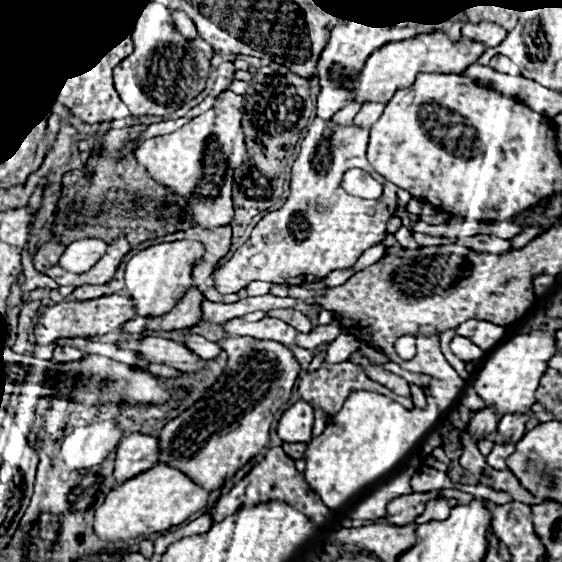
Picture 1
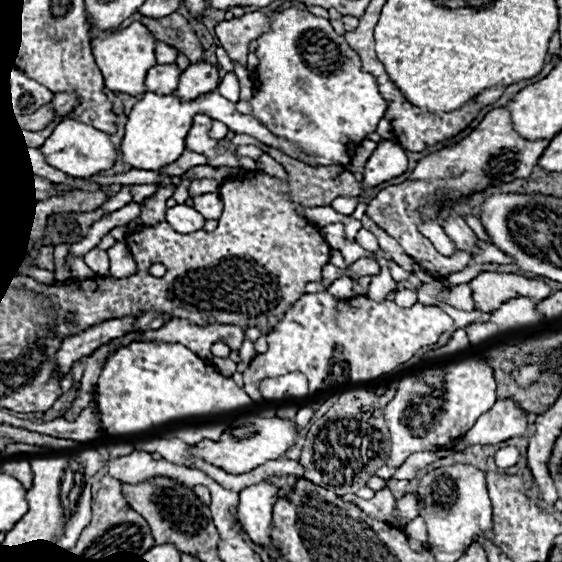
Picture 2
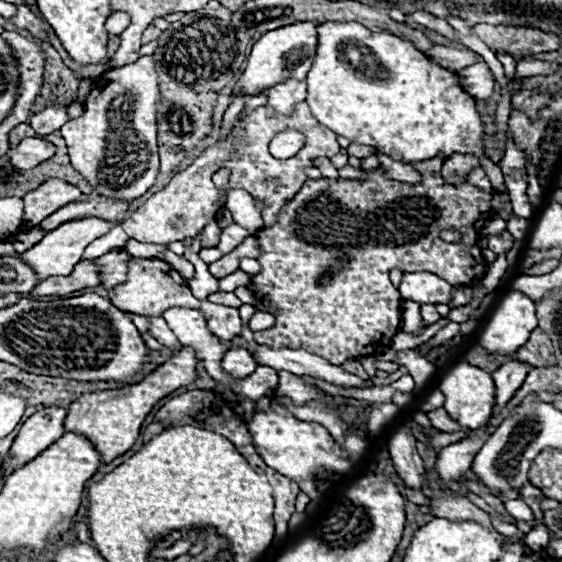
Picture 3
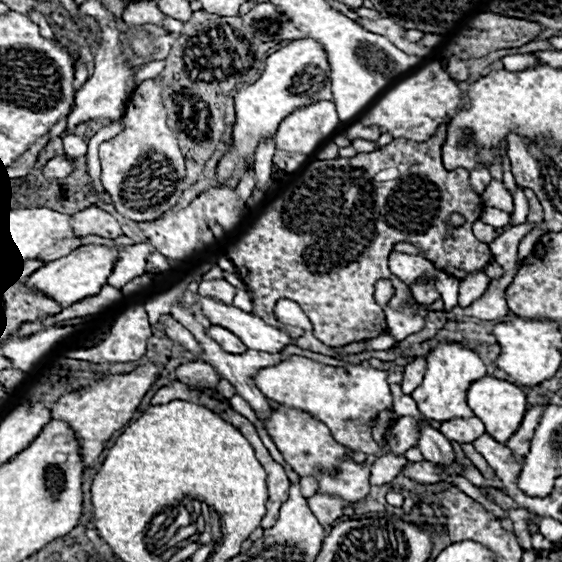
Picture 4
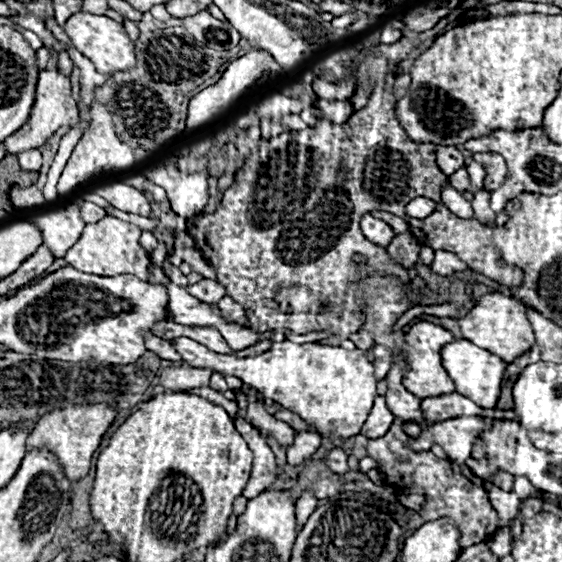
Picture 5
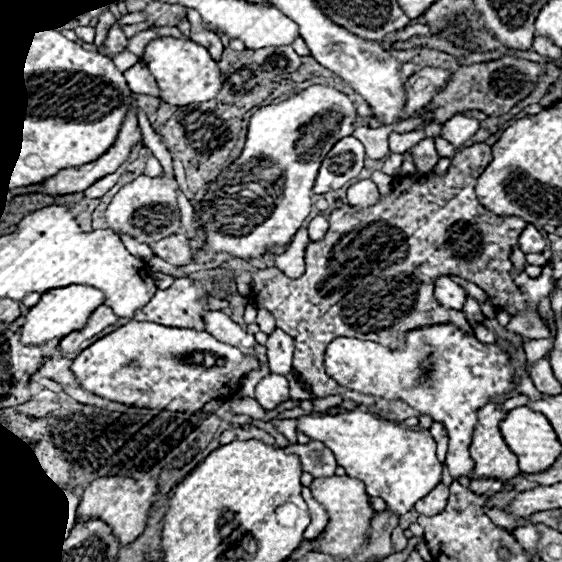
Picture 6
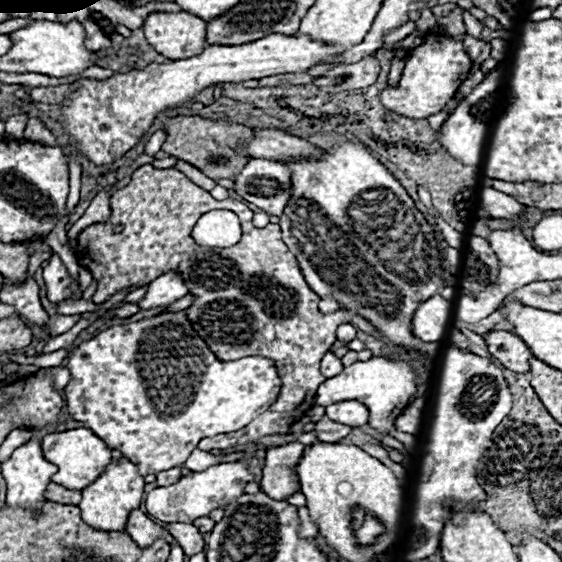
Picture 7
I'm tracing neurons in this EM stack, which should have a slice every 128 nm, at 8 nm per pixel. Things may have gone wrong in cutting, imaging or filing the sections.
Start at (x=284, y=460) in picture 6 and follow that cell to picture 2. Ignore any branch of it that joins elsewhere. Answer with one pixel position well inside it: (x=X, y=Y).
(x=440, y=57)

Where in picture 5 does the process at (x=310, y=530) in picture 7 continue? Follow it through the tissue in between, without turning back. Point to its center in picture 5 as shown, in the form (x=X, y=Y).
(x=264, y=472)

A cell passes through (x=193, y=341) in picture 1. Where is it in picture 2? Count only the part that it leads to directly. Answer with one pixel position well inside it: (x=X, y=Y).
(x=432, y=229)

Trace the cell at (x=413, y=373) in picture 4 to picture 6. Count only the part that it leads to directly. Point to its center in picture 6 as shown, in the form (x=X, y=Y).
(x=441, y=436)

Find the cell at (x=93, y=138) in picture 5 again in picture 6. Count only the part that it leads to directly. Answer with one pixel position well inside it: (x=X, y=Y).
(x=148, y=209)

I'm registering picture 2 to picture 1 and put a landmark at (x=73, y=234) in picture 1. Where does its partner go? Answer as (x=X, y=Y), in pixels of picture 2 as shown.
(x=557, y=341)

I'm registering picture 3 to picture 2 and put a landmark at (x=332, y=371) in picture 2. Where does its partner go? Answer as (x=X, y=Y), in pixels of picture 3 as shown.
(x=245, y=163)

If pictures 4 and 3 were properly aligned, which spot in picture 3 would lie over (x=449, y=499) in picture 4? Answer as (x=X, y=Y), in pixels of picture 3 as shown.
(x=416, y=477)

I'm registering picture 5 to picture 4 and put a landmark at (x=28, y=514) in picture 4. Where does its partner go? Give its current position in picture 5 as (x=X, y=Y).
(x=25, y=522)

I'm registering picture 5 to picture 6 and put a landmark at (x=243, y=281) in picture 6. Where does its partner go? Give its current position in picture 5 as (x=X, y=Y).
(x=166, y=219)

